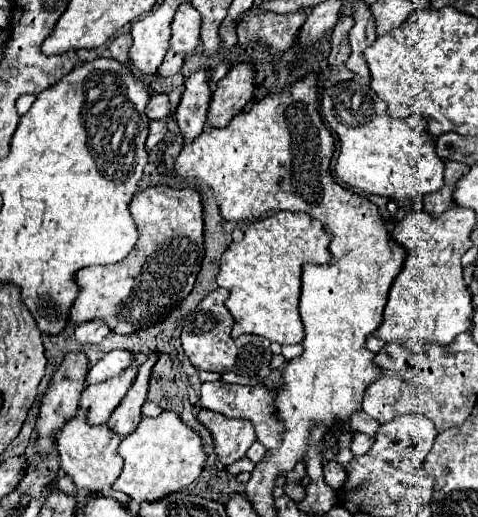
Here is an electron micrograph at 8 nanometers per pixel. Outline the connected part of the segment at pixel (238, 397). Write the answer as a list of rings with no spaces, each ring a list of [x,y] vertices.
[[[225,381],[215,383],[203,383],[201,385],[201,407],[221,413],[225,417],[237,417],[237,419],[249,419],[255,427],[257,441],[265,449],[275,449],[281,445],[281,433],[283,423],[275,415],[275,391],[269,391],[265,387],[243,387],[243,385],[229,385]]]

